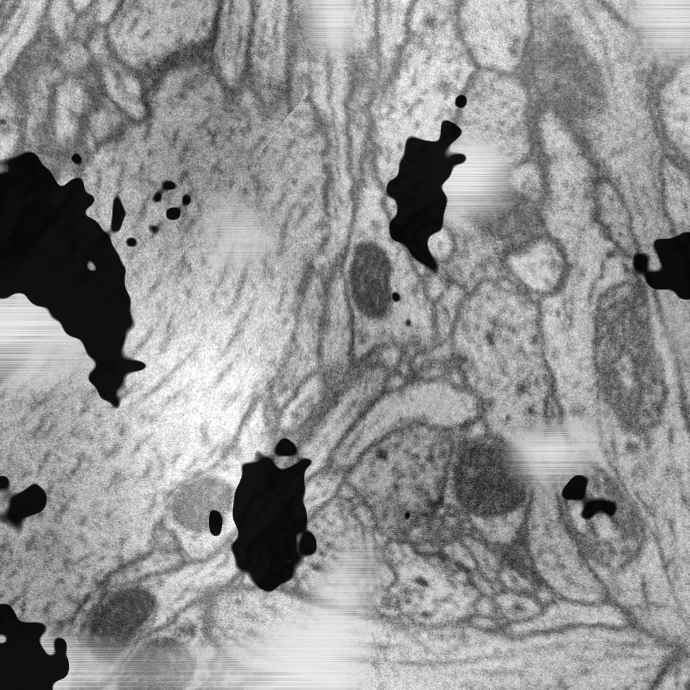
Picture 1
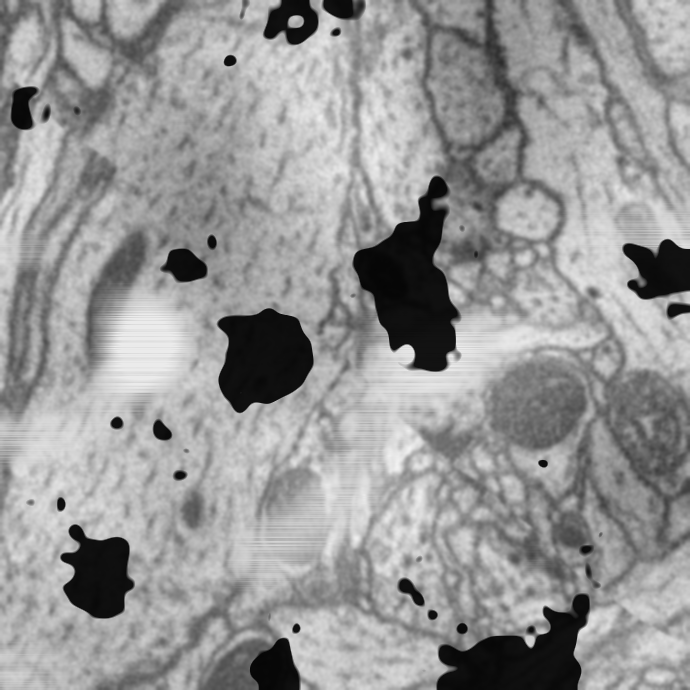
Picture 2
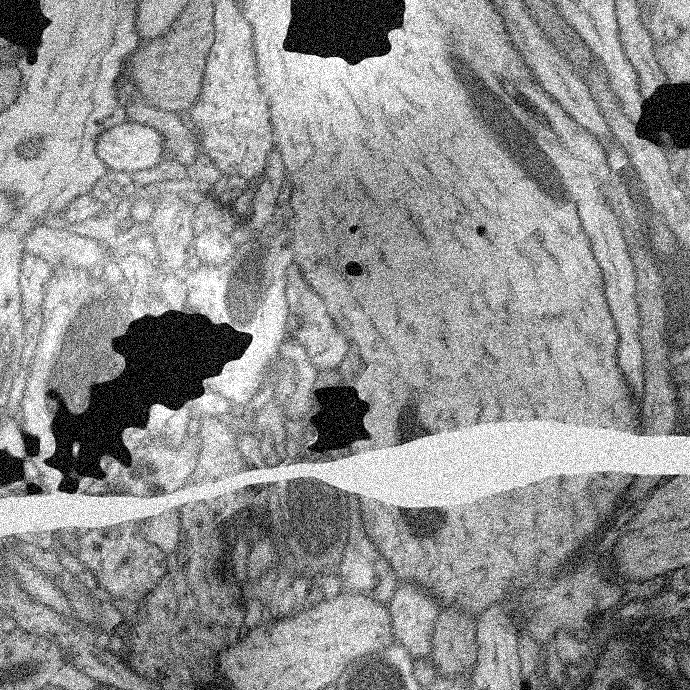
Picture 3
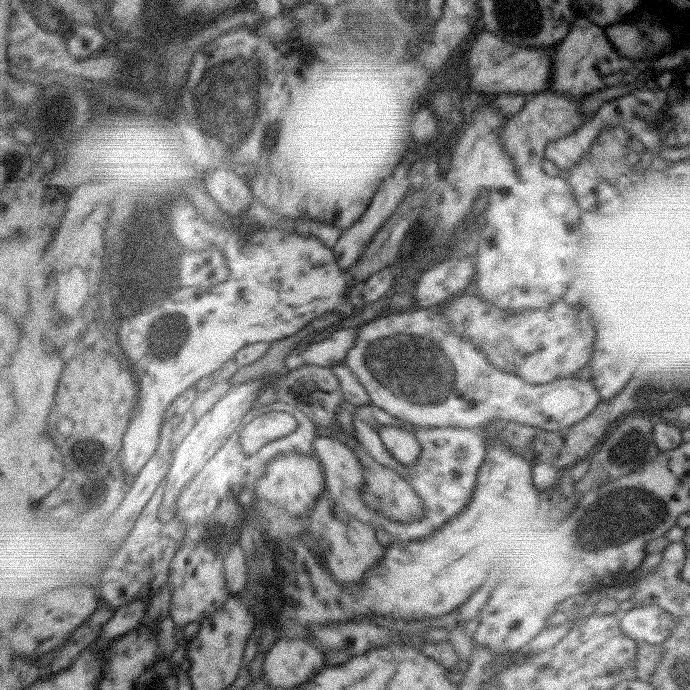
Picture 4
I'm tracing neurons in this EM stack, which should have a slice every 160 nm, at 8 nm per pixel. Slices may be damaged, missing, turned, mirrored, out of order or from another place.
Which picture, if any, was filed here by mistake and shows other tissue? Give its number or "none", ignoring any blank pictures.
4

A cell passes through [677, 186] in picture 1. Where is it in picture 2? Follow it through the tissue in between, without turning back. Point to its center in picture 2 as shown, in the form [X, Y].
[683, 126]

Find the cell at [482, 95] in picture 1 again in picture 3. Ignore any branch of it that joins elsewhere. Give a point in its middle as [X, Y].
[168, 68]

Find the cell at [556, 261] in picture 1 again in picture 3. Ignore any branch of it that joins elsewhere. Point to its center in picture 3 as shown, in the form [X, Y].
[132, 147]

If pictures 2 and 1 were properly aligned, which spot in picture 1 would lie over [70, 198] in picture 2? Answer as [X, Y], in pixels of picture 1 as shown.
[50, 152]

